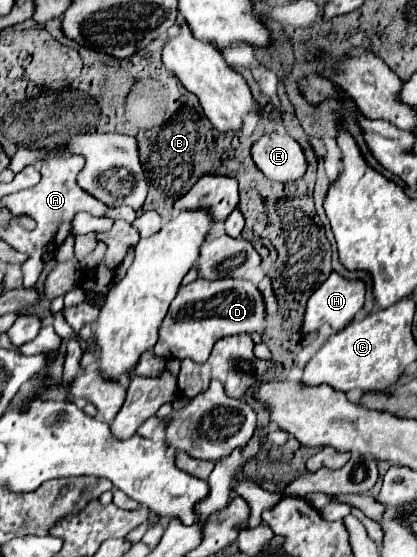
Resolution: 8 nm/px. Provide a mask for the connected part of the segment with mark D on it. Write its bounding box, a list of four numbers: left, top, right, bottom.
[153,277,265,361]

